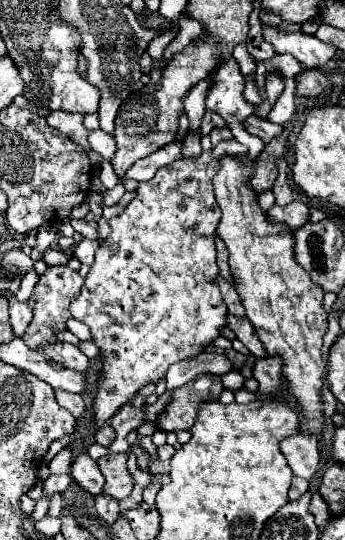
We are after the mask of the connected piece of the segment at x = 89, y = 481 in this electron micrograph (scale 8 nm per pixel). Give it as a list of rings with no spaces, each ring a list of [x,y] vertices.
[[[79,453],[71,465],[71,477],[87,489],[91,495],[99,495],[105,483],[103,473],[97,467],[97,461],[91,459],[89,453]]]

